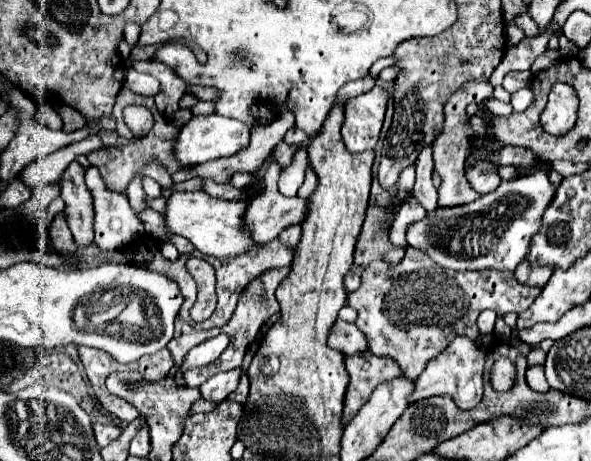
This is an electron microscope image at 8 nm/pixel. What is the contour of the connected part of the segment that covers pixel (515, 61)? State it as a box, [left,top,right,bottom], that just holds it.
[489,30,559,86]

